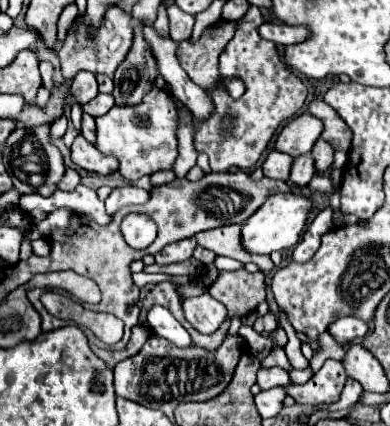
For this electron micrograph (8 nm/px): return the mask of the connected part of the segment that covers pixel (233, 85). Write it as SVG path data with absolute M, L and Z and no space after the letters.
M219 21L213 27L205 29L205 33L199 37L199 41L183 41L177 47L177 57L185 73L201 73L197 83L203 89L211 89L213 85L221 85L231 93L233 99L239 99L245 91L245 85L239 77L221 77L219 73L219 55L225 49L225 45L233 39L237 31L235 21Z

